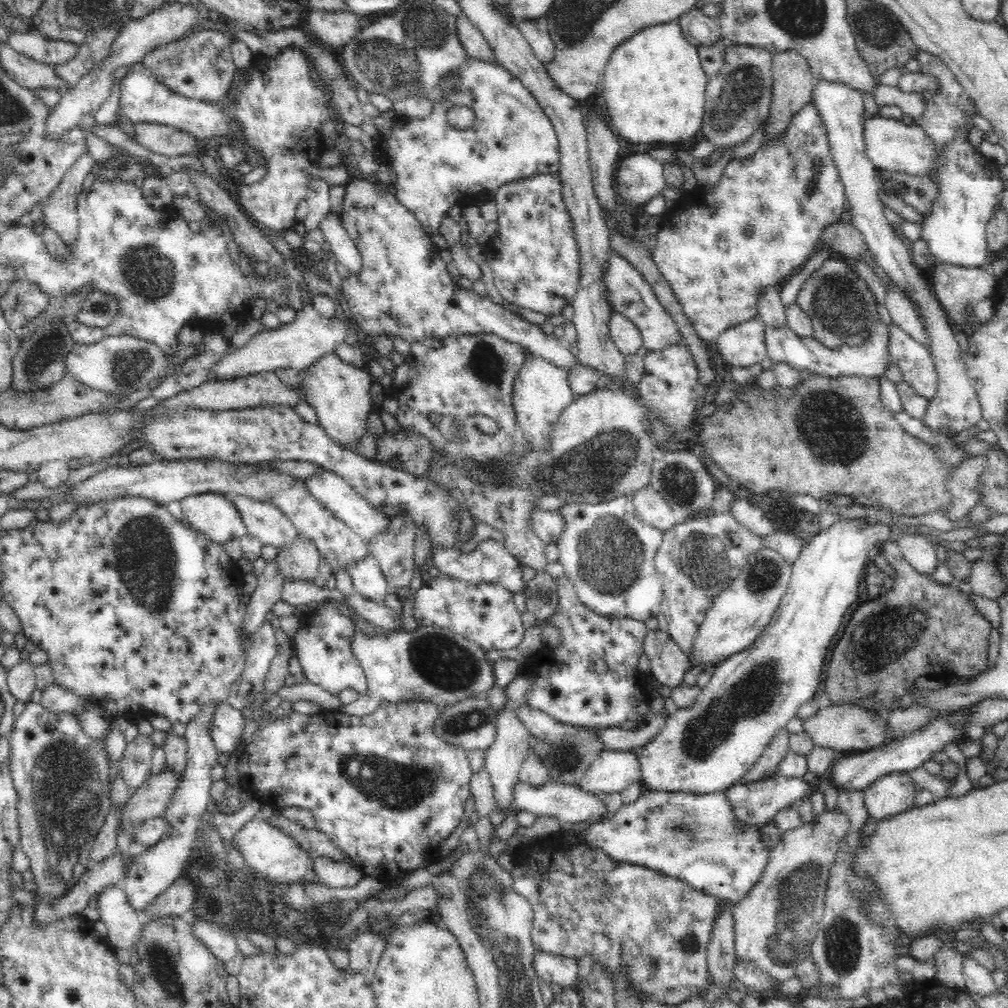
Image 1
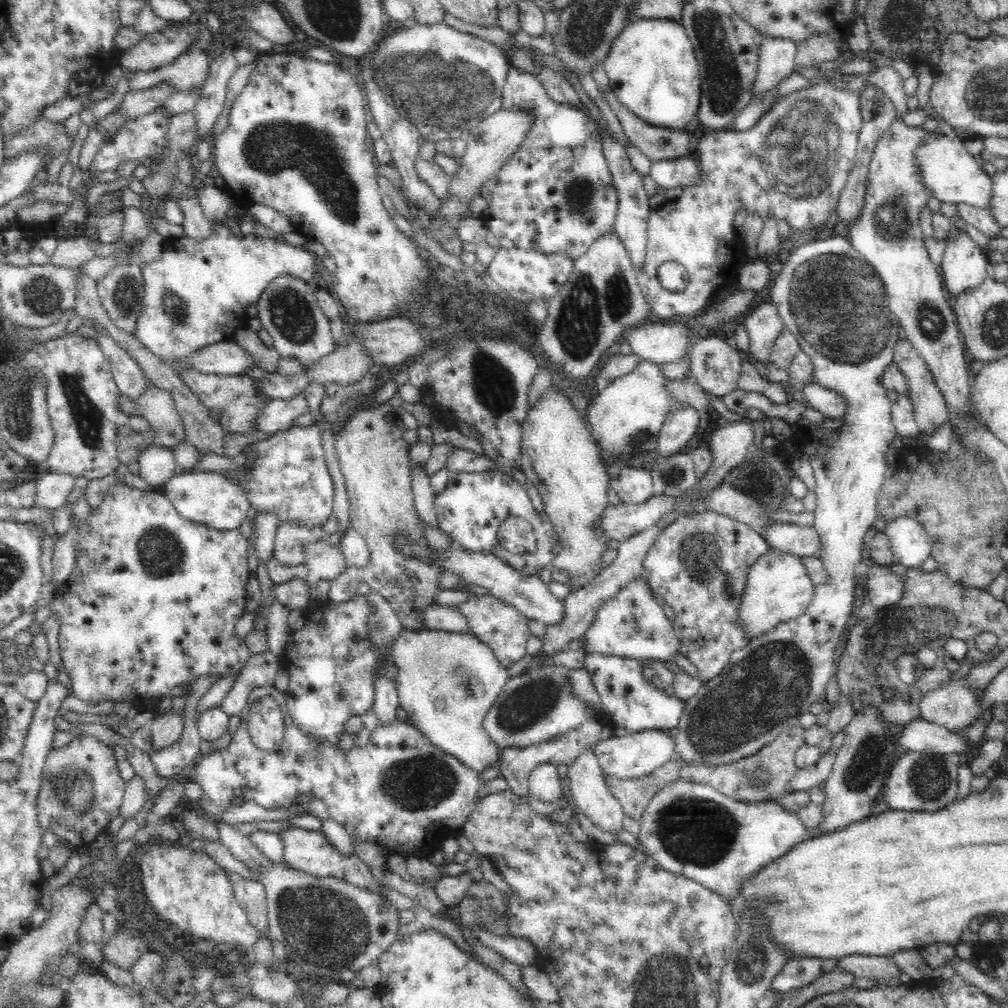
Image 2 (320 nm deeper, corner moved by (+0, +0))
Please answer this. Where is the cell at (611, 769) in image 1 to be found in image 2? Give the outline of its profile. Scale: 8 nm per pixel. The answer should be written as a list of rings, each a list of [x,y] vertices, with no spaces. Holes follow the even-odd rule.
[[[661,729],[627,732],[624,736],[614,735],[602,740],[593,751],[605,776],[610,775],[619,780],[636,779],[656,773],[659,767],[673,758],[673,737],[668,730]]]

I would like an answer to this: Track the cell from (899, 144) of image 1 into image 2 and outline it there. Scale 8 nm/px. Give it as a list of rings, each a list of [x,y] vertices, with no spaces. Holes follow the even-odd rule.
[[[928,130],[927,135],[919,140],[915,149],[914,165],[917,168],[917,176],[931,198],[945,203],[968,203],[987,208],[991,178],[984,171],[980,159],[974,158],[966,151],[963,139],[948,138],[944,133]]]

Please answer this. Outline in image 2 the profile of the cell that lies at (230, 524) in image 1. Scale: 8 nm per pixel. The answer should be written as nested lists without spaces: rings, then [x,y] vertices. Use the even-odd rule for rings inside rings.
[[[178,471],[163,484],[161,491],[182,517],[216,530],[237,529],[250,512],[250,503],[238,491],[238,486],[234,486],[216,472]]]

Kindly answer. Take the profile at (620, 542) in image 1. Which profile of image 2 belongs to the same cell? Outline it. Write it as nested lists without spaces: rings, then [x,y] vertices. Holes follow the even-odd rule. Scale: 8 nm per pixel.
[[[642,574],[620,585],[611,597],[604,599],[595,608],[593,623],[583,638],[585,653],[598,652],[638,661],[645,658],[669,661],[678,652],[680,641],[676,639],[672,621],[664,614],[662,606],[654,598],[654,593]]]

